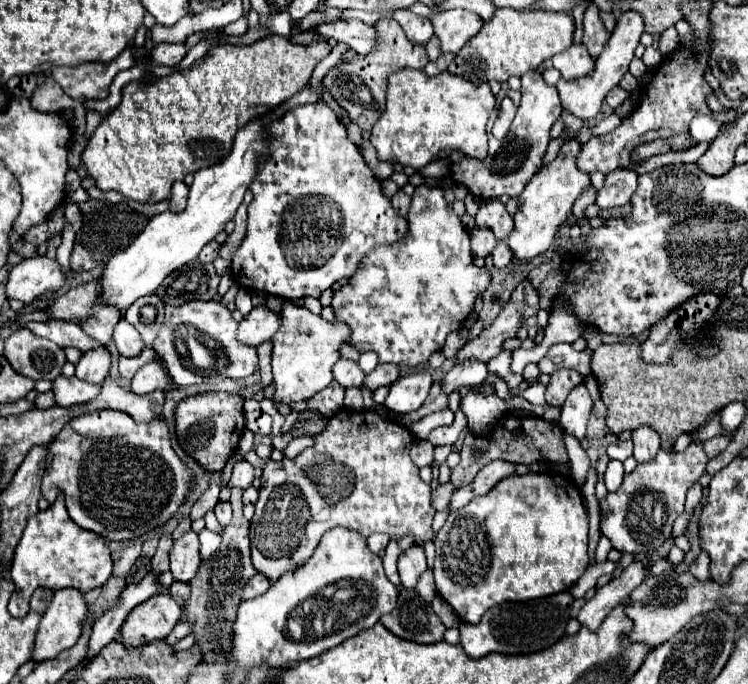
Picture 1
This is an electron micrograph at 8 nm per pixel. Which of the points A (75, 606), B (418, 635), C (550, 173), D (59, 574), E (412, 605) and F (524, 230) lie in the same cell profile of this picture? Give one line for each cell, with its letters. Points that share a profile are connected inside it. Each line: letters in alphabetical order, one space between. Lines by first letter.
A
B E
C F
D

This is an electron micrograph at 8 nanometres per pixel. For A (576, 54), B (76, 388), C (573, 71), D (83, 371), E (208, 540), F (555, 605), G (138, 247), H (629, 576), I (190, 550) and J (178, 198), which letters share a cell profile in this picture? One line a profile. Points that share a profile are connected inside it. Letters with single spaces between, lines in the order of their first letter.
A C
B
D
E
F
G
H
I
J

